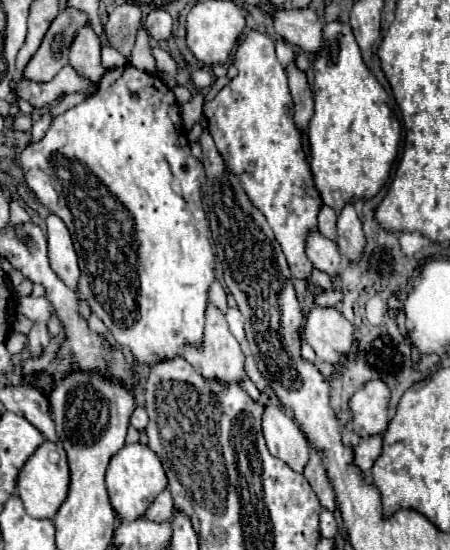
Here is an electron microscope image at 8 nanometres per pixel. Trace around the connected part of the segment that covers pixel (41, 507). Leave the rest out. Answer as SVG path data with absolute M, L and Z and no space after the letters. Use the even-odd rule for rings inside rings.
M44 440L36 448L36 452L26 460L26 464L20 468L16 478L16 492L30 516L52 518L56 514L56 508L60 508L60 504L66 500L68 480L70 480L70 470L68 470L68 458L62 444Z

